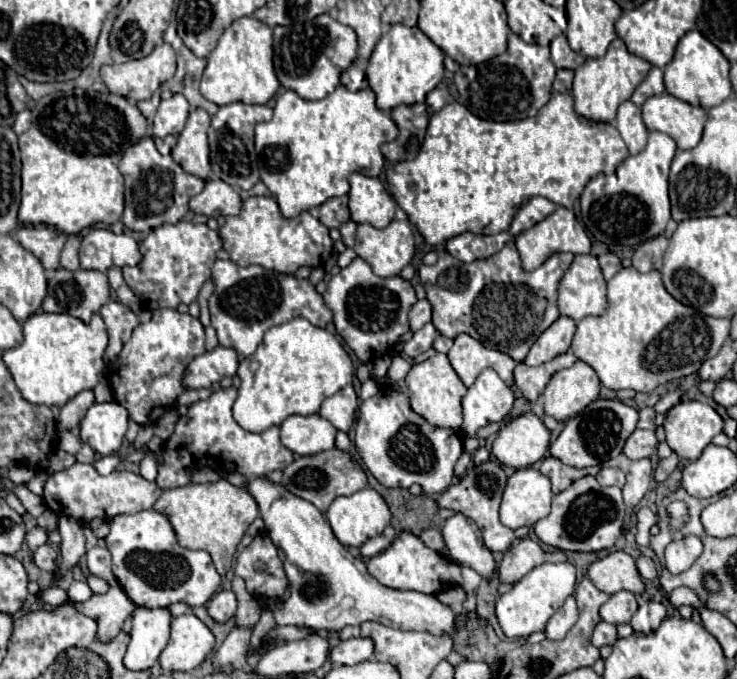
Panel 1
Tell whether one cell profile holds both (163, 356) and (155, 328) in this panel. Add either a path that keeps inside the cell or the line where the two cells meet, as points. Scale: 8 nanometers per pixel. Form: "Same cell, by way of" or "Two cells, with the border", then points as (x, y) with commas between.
Same cell, by way of (166, 346)

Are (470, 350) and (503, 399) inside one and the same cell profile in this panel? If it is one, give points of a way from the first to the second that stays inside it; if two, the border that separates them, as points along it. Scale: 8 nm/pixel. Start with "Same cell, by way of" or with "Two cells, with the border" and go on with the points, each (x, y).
Two cells, with the border (467, 388), (470, 388), (478, 378), (478, 375), (487, 368), (494, 369), (502, 378), (502, 381), (510, 385)

